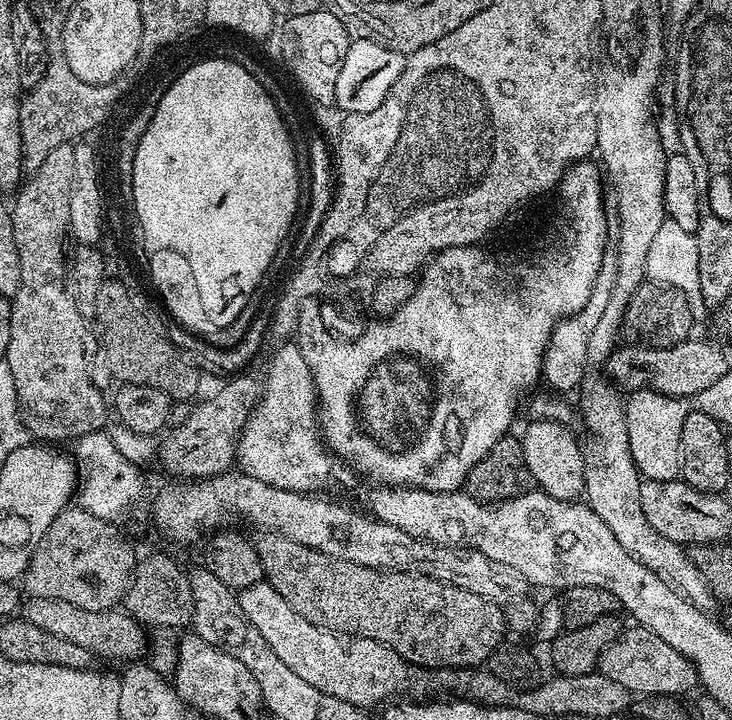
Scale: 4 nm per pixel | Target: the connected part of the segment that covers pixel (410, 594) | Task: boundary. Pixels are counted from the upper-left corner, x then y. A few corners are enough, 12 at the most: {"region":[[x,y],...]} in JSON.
{"region":[[277,532],[264,580],[302,618],[417,669],[475,668],[505,609]]}

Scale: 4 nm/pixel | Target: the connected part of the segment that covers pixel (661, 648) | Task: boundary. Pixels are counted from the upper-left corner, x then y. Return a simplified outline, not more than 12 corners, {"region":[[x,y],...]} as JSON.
{"region":[[632,626],[598,671],[640,698],[698,684],[690,658]]}

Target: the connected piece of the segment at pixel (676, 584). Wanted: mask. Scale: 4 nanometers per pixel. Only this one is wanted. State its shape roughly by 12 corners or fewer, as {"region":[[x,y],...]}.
{"region":[[585,375],[586,503],[638,562],[695,608],[712,589],[685,545],[643,513],[626,400]]}

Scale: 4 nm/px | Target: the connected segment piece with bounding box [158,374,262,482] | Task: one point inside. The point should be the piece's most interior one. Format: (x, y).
(203, 445)

